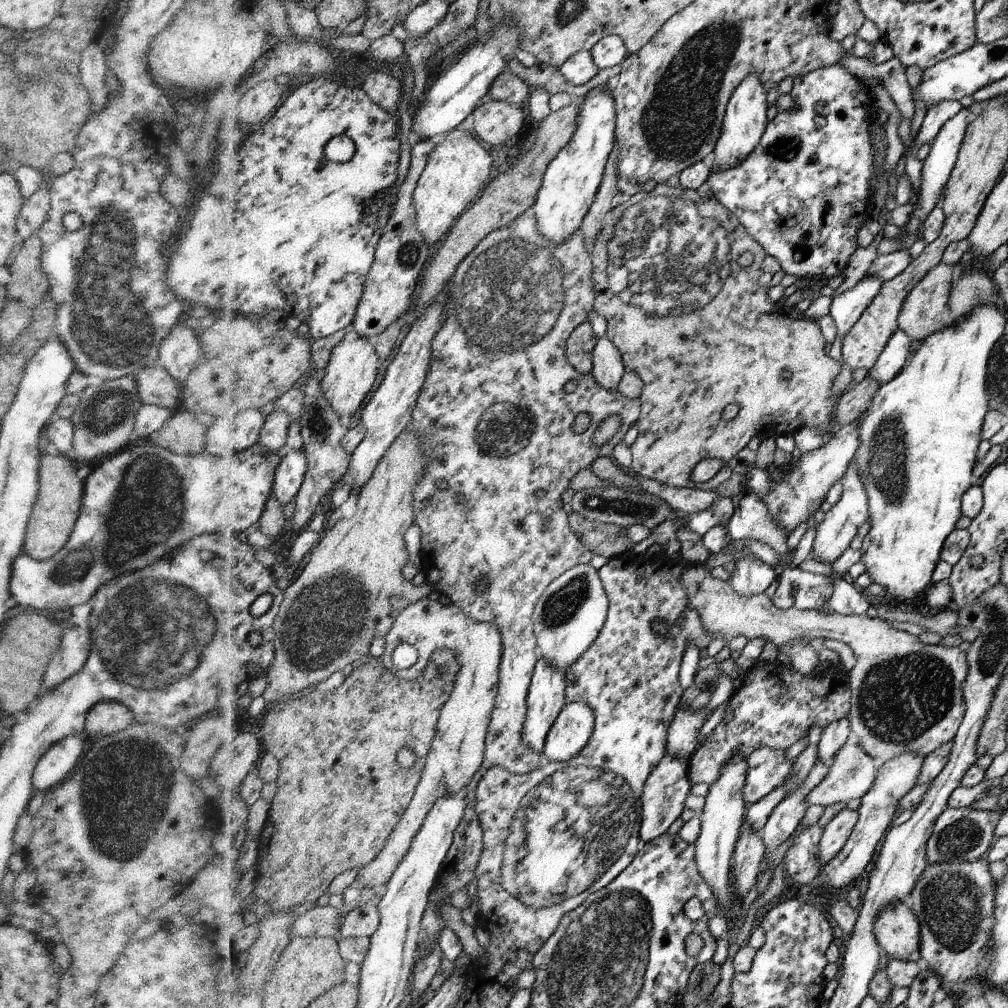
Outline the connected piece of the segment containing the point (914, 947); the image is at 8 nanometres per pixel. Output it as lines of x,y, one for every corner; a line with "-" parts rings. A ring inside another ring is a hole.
904,902
884,908
875,922
876,940
892,959
906,960
920,950
922,929
918,917

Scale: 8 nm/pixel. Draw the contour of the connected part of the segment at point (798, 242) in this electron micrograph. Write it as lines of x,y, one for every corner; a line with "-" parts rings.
832,64
824,68
817,68
815,71
809,72
807,75
799,76
794,79
791,96
794,98
795,107
790,107
784,112
780,112
777,116
767,124
767,130
763,135
762,142
755,151
742,164
738,164
736,168
722,168
722,170
711,170
710,176
707,178
707,189
712,192
722,206
725,206
736,215
740,224
751,235
759,241
766,249
768,255
772,255
780,264
782,272
786,275
792,275
796,278
808,280
822,276
822,278
832,278
832,276
842,275
844,266
848,266
848,256
852,256
858,248
858,232
864,226
864,222
868,220
870,209
870,178
874,174
874,166
872,166
872,150
870,150
870,124
874,118
874,100
870,95
870,90
861,80
862,75
851,73
844,65

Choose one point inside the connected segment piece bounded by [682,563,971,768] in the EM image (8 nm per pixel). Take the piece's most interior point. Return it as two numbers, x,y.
906,696

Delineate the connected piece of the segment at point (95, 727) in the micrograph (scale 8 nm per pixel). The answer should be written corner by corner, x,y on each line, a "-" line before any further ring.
116,701
101,702
86,715
85,734
110,736
123,731
134,722
134,712
124,704

